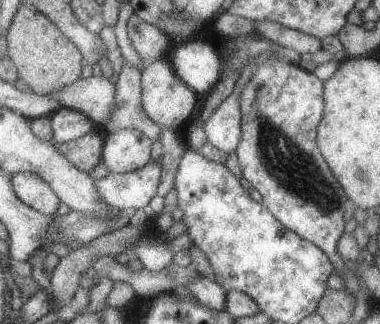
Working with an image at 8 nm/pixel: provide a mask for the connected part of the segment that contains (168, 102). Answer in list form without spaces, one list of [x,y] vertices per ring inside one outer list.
[[[166,56],[149,63],[142,79],[142,105],[152,121],[160,127],[176,127],[180,121],[188,119],[196,105],[196,95],[189,85],[176,77]]]

